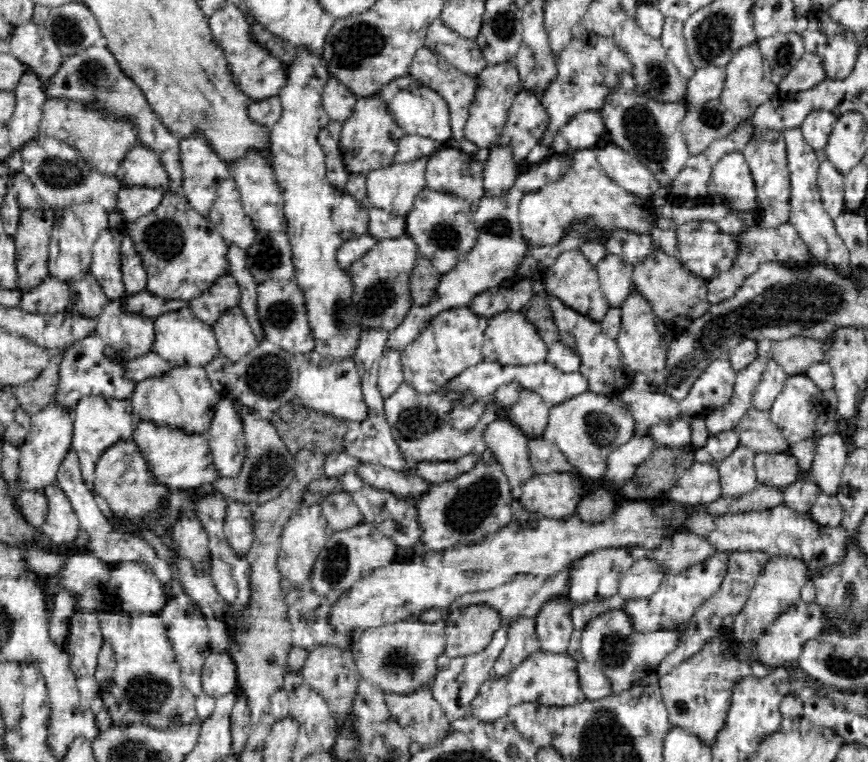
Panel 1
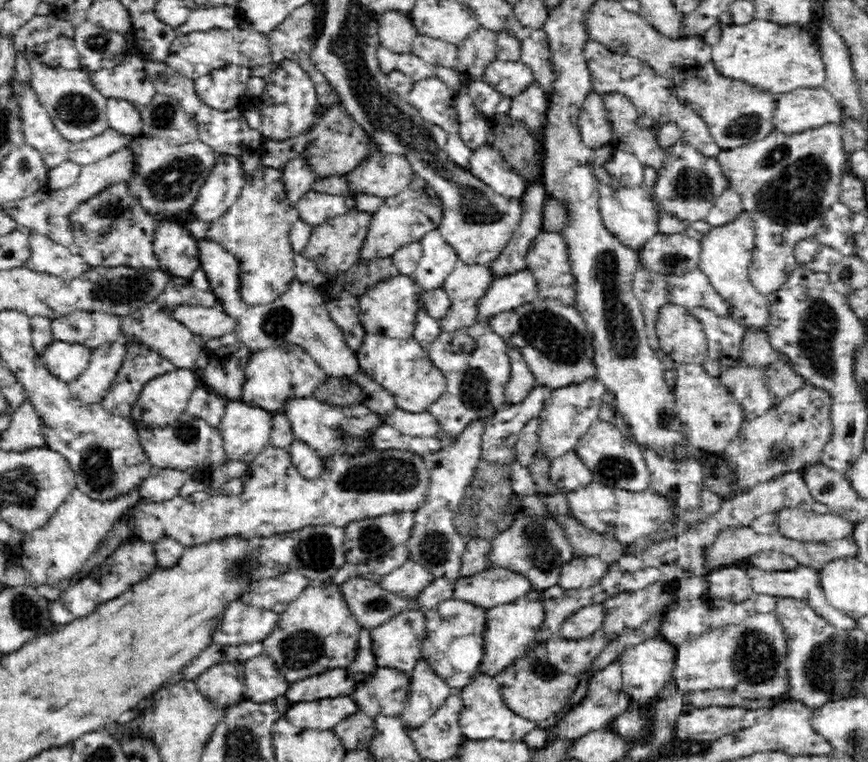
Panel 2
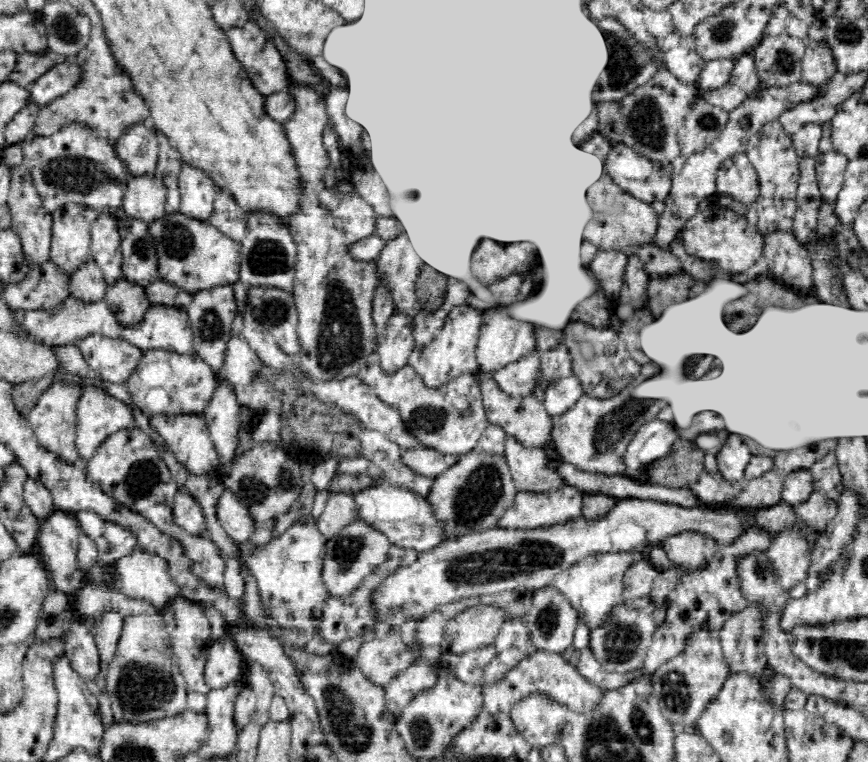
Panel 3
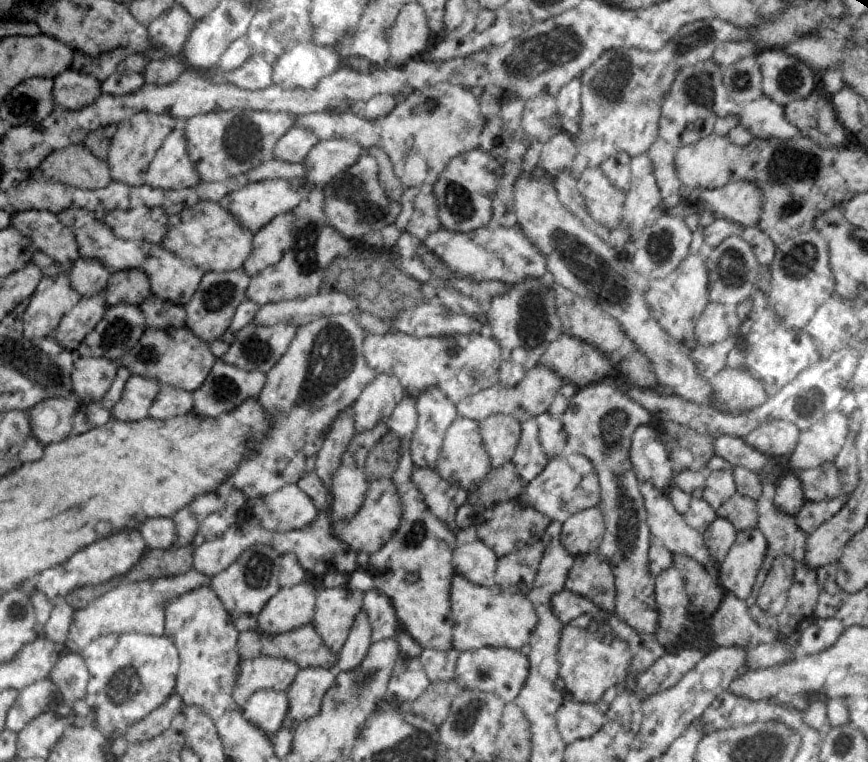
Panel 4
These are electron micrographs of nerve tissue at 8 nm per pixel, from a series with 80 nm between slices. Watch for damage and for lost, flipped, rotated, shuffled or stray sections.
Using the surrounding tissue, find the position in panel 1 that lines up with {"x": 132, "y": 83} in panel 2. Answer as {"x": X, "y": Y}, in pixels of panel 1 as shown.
{"x": 743, "y": 90}

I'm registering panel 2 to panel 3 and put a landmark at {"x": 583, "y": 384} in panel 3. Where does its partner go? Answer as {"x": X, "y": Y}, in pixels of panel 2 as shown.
{"x": 432, "y": 232}

